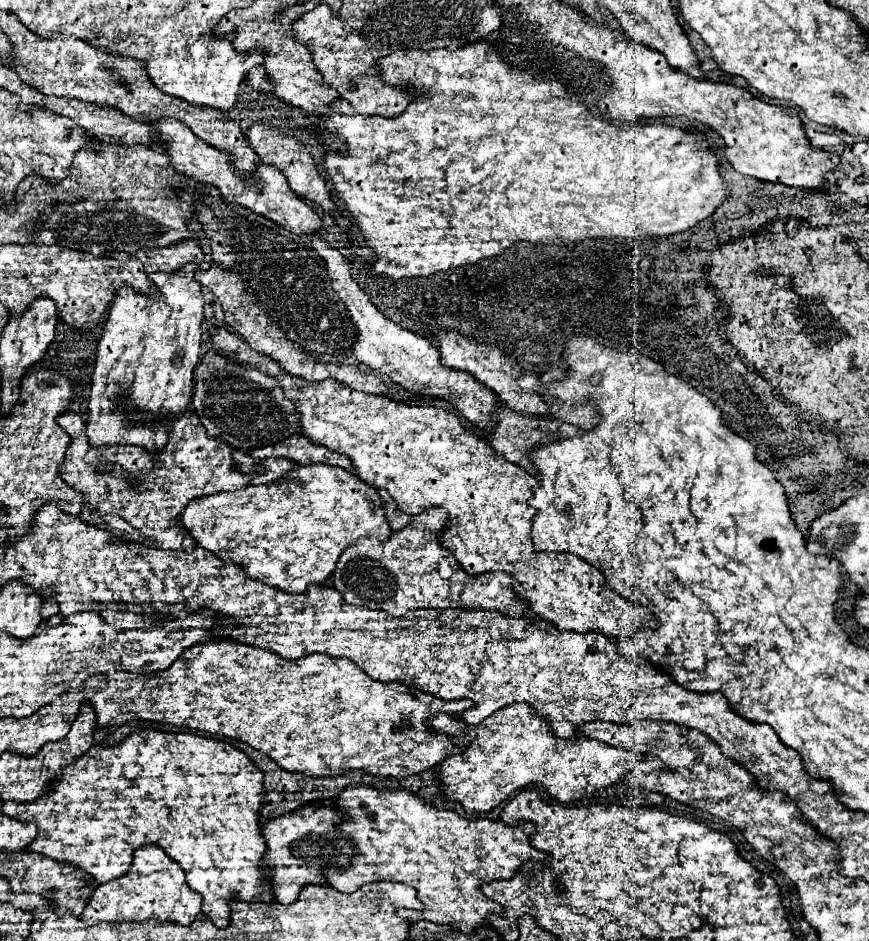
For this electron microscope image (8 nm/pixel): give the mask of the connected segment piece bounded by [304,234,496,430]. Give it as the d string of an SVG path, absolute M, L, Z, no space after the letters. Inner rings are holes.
M318 234L304 236L304 244L308 244L308 248L312 248L312 252L320 252L320 256L324 256L324 264L328 266L328 280L331 280L332 288L348 308L348 316L352 318L352 324L356 328L356 338L358 338L352 344L352 354L358 362L366 364L368 368L380 370L382 374L390 376L392 382L400 384L402 388L406 388L412 394L432 396L432 398L450 402L464 418L468 418L482 430L492 428L490 412L496 410L496 396L494 396L494 392L490 392L490 388L486 388L476 378L468 376L466 372L442 366L440 352L436 352L432 348L420 348L422 344L426 344L426 346L432 344L430 340L418 336L416 332L402 328L396 322L392 324L392 320L386 318L370 302L370 298L360 290L360 286L356 284L356 280L350 274L350 262L336 248L332 248L322 236L318 236ZM360 330L366 330L366 332L360 334Z

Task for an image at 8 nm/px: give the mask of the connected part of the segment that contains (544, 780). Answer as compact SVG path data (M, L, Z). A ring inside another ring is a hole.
M512 704L506 708L496 710L492 716L488 716L484 722L472 726L466 724L464 720L458 720L450 714L436 714L428 720L434 732L444 732L454 738L456 746L466 746L466 752L454 758L448 758L438 766L438 776L444 786L444 794L450 800L458 800L468 812L488 812L496 808L500 802L508 800L510 794L516 790L528 786L528 784L542 784L558 802L572 802L572 800L582 800L584 796L590 796L598 790L604 790L612 784L618 784L626 780L626 764L624 760L630 760L636 756L632 750L624 748L614 748L610 744L580 736L580 738L558 738L550 730L550 720L540 716L534 708L528 704Z

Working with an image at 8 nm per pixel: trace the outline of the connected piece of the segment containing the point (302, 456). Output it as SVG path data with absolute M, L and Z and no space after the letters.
M302 434L290 436L290 438L286 438L280 444L260 446L260 448L252 450L250 454L254 458L268 458L268 456L278 458L278 456L284 456L284 458L290 458L290 460L294 460L298 464L330 464L330 466L342 466L342 468L346 468L346 470L352 472L350 460L344 454L336 454L336 452L330 452L328 448L324 448L324 446L312 444Z

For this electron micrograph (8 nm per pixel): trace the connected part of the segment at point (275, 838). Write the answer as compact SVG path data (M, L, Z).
M304 806L296 812L272 818L262 826L262 836L266 840L266 854L262 858L262 872L270 878L272 892L280 904L292 904L298 900L302 886L306 884L326 884L320 868L324 866L346 866L354 854L350 840L336 832L336 822L340 812L326 806Z

